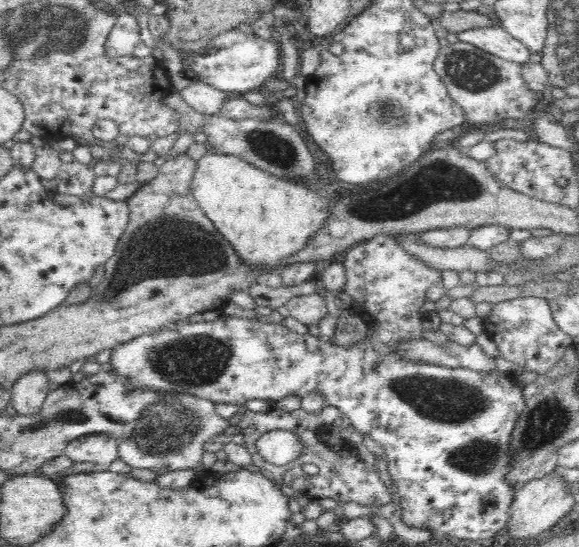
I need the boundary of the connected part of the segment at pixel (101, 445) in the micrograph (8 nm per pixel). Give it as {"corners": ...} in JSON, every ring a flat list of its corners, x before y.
{"corners":[[105,433,84,435,65,446,65,455,73,462,94,462,105,468,119,458,118,441]]}

